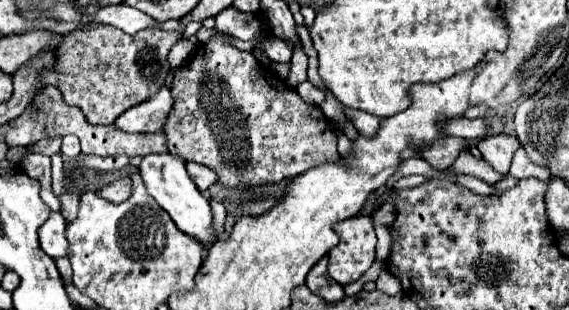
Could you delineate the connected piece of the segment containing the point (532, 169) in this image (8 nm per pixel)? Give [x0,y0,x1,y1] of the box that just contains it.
[510,146,552,182]

